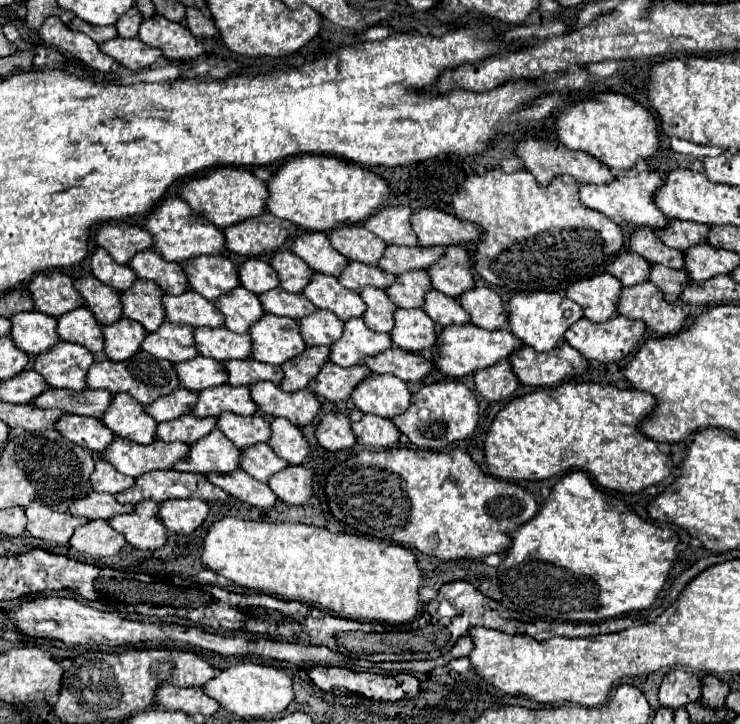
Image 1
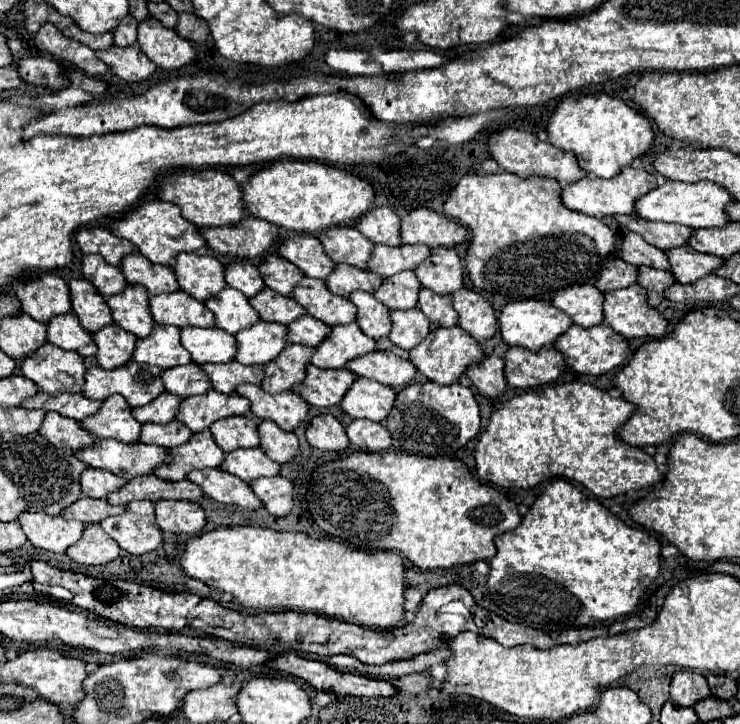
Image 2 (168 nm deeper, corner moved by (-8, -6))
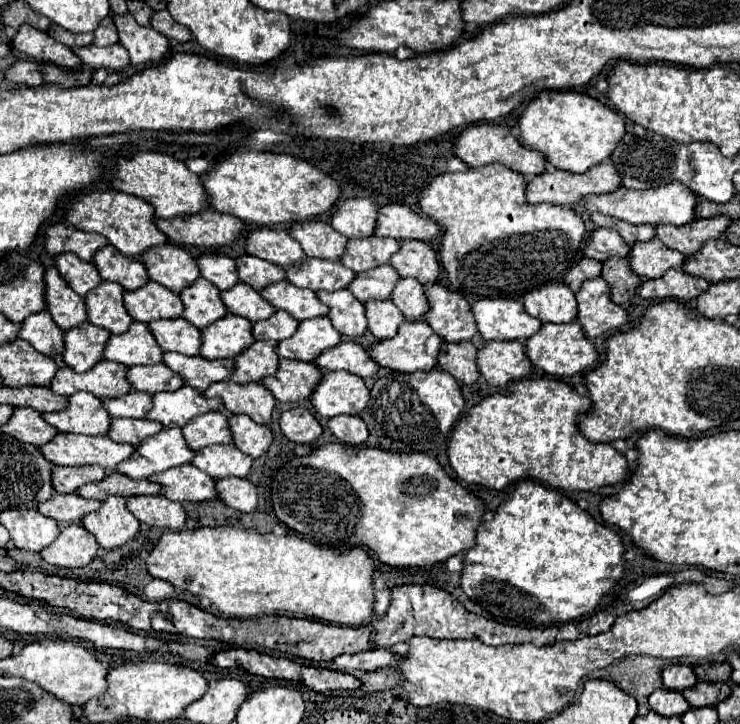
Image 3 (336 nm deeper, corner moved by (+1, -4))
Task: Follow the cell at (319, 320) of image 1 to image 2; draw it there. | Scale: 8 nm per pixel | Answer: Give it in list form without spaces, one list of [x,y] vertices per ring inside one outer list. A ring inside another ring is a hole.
[[[303,314],[295,322],[287,324],[287,342],[317,346],[327,336],[327,330],[331,330],[327,324],[315,322],[315,318],[311,318],[309,314]]]

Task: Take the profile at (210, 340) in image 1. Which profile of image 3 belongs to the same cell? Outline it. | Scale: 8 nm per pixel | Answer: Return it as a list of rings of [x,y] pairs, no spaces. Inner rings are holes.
[[[172,318],[172,320],[158,320],[148,324],[156,342],[166,352],[178,352],[184,356],[198,356],[202,346],[202,334],[194,324],[190,324],[184,318]]]

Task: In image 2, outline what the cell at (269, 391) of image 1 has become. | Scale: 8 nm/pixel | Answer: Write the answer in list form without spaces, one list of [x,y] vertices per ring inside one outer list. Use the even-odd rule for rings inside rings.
[[[257,384],[237,386],[235,392],[251,402],[251,412],[259,420],[271,420],[283,430],[295,430],[299,422],[303,422],[307,416],[309,406],[295,392],[269,394],[263,392]]]

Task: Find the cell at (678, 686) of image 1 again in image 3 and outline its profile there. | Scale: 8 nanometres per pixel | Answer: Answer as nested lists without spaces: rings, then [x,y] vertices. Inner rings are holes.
[[[672,664],[672,666],[666,666],[662,670],[662,682],[664,682],[664,686],[668,690],[682,692],[686,688],[692,688],[698,680],[696,680],[696,676],[694,676],[690,666],[686,666],[686,664]]]

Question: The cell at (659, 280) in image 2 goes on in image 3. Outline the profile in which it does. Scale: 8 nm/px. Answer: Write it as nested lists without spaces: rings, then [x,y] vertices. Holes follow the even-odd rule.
[[[610,258],[604,262],[602,278],[612,288],[612,300],[616,304],[626,304],[636,294],[638,286],[644,282],[632,268],[628,258]]]

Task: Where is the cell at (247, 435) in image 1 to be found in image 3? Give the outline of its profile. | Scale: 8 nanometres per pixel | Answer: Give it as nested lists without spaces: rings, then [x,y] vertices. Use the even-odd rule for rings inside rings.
[[[208,412],[204,416],[194,418],[182,428],[186,444],[192,450],[202,450],[212,444],[232,444],[228,418],[222,412]]]

